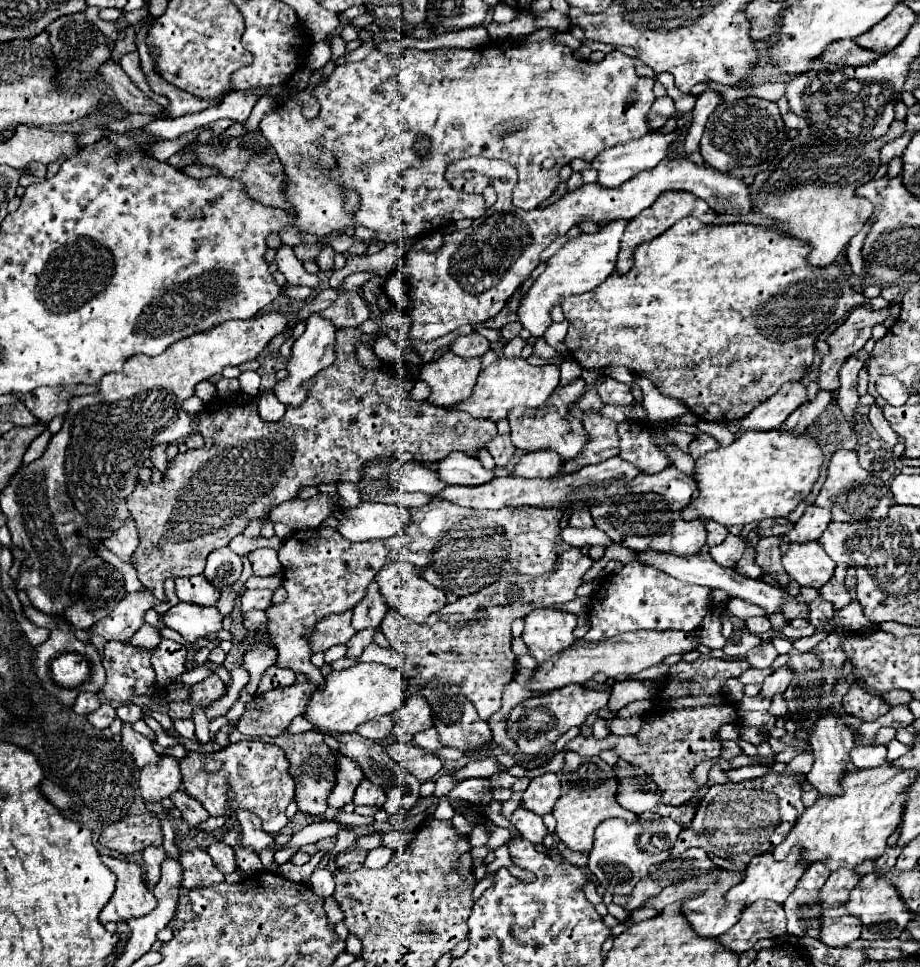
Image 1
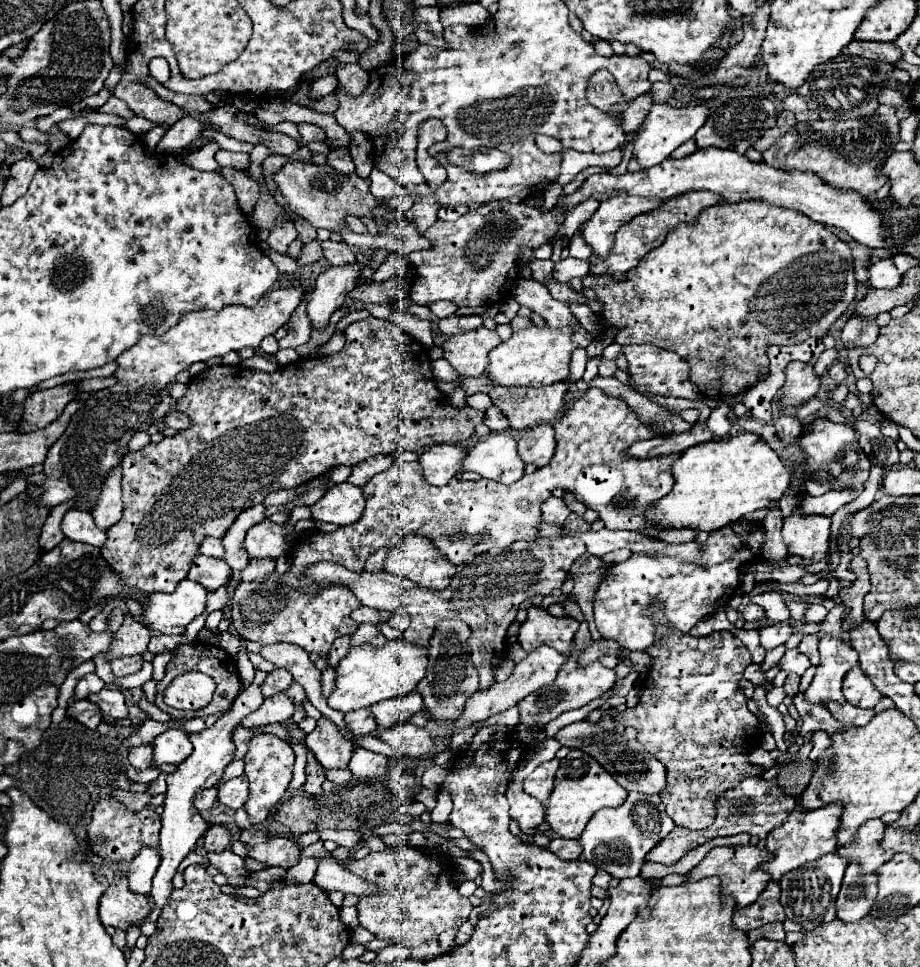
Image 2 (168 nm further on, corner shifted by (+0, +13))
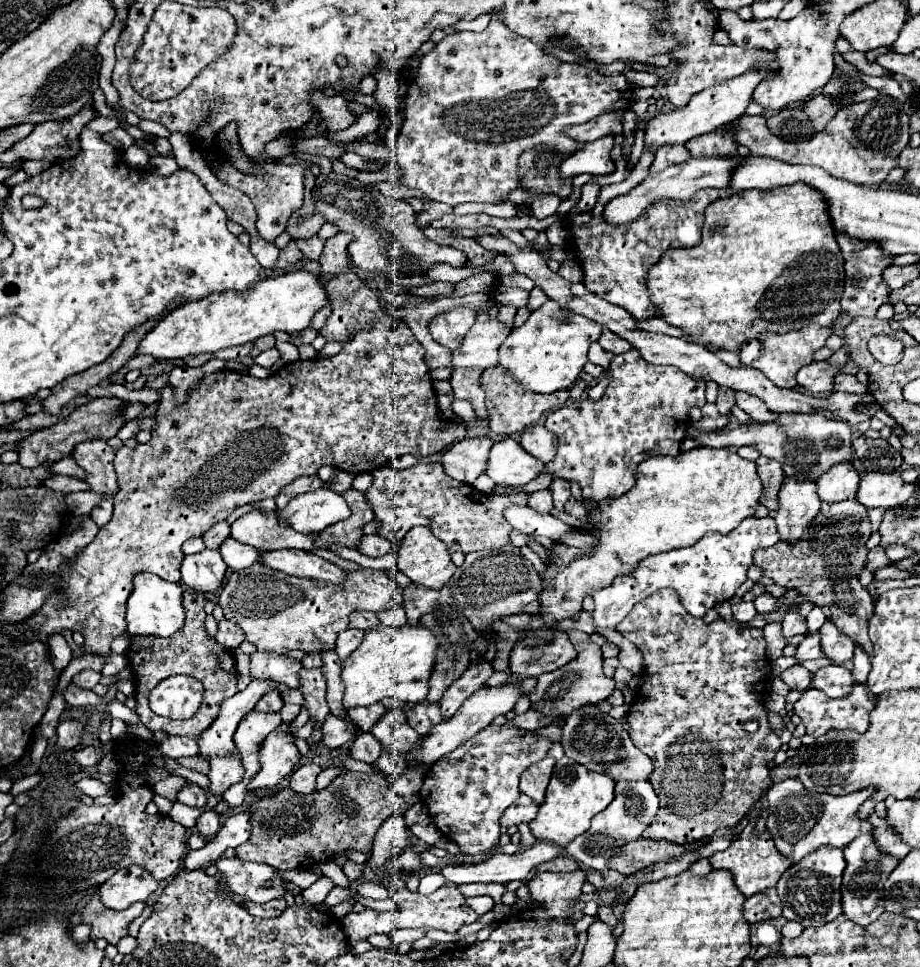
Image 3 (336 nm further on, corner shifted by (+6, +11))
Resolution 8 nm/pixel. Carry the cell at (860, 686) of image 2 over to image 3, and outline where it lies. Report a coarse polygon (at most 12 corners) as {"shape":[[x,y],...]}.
{"shape":[[827,665],[813,673],[811,687],[833,699],[855,687],[851,671]]}

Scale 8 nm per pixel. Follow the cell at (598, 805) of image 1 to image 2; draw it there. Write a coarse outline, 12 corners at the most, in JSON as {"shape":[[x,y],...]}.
{"shape":[[569,751],[557,769],[545,823],[577,839],[627,791],[589,755]]}

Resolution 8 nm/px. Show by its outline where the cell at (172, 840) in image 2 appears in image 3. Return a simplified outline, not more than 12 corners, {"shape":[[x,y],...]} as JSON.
{"shape":[[253,679],[225,699],[217,719],[197,737],[199,757],[227,757],[235,751],[239,721],[271,687]]}

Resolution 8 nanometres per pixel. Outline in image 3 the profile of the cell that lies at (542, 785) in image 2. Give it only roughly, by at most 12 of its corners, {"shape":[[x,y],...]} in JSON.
{"shape":[[545,757],[521,775],[521,793],[541,805],[555,759]]}

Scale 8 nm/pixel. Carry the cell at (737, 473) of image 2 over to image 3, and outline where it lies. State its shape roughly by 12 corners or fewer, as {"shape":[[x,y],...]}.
{"shape":[[649,457],[591,509],[601,543],[557,547],[529,643],[647,555],[729,533],[763,493],[755,461]]}

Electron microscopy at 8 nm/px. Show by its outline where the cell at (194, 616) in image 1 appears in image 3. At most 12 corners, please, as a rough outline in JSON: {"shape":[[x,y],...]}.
{"shape":[[135,577],[131,635],[171,637],[185,623],[183,587]]}

